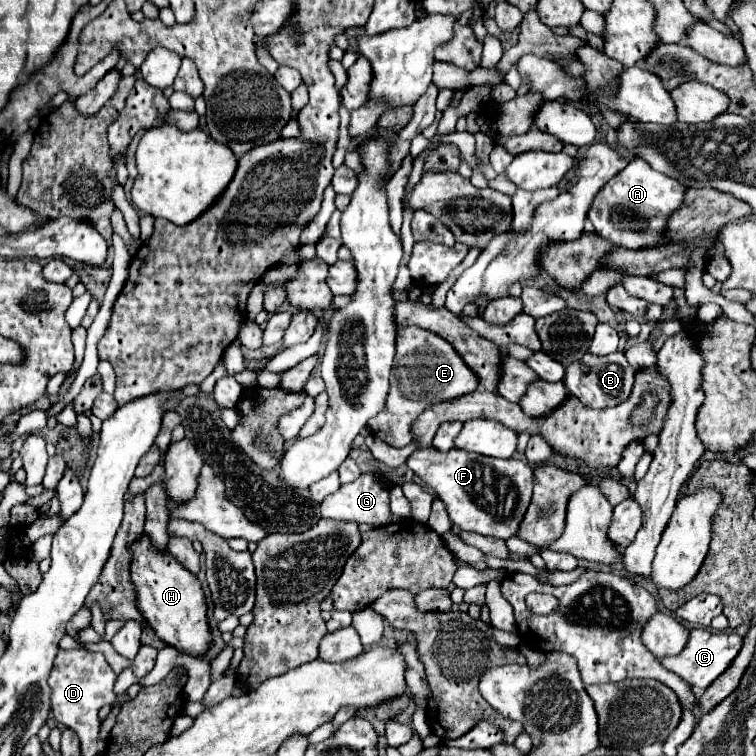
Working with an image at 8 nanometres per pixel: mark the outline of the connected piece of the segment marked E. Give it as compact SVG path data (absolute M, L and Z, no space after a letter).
M398 329L396 357L390 373L390 393L384 411L370 419L370 429L376 437L392 447L406 447L412 441L414 421L434 403L452 401L478 389L478 375L464 363L460 353L436 333L424 329Z

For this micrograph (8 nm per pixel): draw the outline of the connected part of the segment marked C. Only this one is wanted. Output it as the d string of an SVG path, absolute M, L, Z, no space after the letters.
M690 629L688 643L684 645L684 649L674 657L662 657L660 663L666 669L670 669L672 673L680 675L688 685L706 689L732 663L732 659L738 655L740 647L742 647L742 637L740 635L734 635L734 633L732 635L710 633L706 629Z

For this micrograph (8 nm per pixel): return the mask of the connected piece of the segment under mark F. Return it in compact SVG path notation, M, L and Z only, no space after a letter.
M430 445L414 451L406 465L446 505L452 523L456 523L462 531L474 531L500 539L516 535L518 523L522 521L532 497L532 469L528 461L516 457L486 457L456 447L450 451L438 451Z

